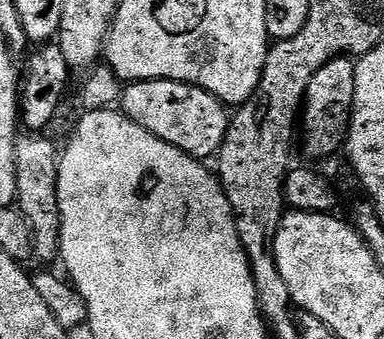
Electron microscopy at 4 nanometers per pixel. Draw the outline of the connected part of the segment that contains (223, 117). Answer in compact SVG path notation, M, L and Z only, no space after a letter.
M140 79L124 86L121 110L141 129L149 129L153 137L161 137L161 141L200 161L218 156L229 126L228 108L213 93L172 79Z

